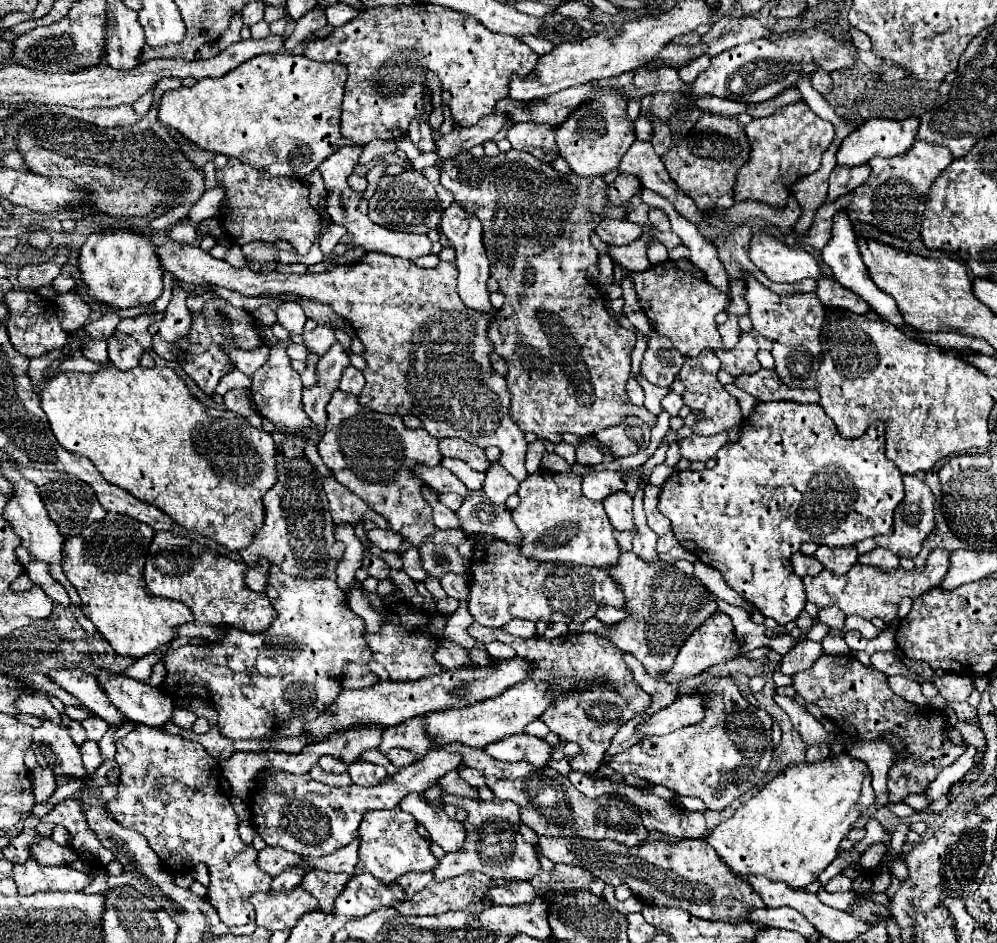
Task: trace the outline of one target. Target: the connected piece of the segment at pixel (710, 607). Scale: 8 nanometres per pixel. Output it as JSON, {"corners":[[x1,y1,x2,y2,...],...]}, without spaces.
{"corners":[[634,552,620,554,618,564,608,570,612,578,622,586,626,596,628,618,620,624,608,626,596,617,589,618,584,624,570,624,570,632,594,632,598,636,614,642,622,652,632,654,642,662,646,672,652,678,668,672,674,664,674,658,688,638,706,618,716,614,716,602,708,598,708,590,696,578,686,578,678,568,666,566,664,560,644,562]]}

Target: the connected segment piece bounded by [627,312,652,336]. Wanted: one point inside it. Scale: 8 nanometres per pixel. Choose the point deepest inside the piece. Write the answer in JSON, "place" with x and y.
{"place":[640,322]}

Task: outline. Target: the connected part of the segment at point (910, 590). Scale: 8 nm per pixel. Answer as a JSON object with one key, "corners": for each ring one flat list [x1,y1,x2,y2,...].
{"corners":[[936,548,930,552,930,556,926,558,926,564,922,568,914,568,914,570,904,570,904,568,896,568,896,570,880,570,876,566,862,566,862,564,854,564,852,570,848,574,832,574,828,570,822,570,818,576,804,576,804,592,806,592,806,600,814,602,818,608,826,608,826,606,838,606,844,614,858,614,866,620,882,618,886,624,890,624,896,618,898,612,898,604,904,596,908,598,918,598,924,592,928,592,930,588,936,588,942,584,944,574,950,568,950,560,948,560,950,552]]}

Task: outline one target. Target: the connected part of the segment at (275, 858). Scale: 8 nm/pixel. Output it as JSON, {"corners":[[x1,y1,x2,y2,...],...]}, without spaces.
{"corners":[[266,846,260,854,258,854,258,866,268,872,270,876,278,876,280,872,296,866,296,868,302,868,304,872,310,872,312,868,304,862,302,856,294,854,294,852,288,852,280,846,272,848,272,846]]}

